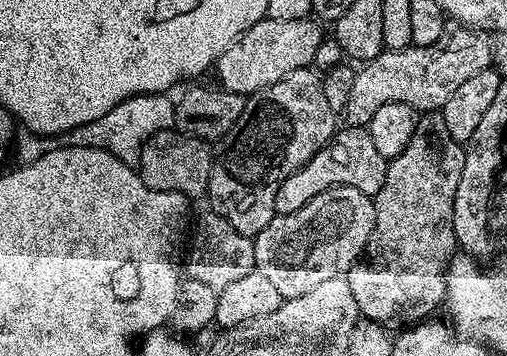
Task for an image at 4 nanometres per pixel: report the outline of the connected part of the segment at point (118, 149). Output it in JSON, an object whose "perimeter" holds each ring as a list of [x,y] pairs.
{"perimeter":[[[150,92],[148,96],[134,96],[109,110],[97,122],[75,128],[61,137],[66,146],[85,146],[86,148],[103,148],[121,162],[134,165],[138,161],[145,142],[153,134],[165,132],[175,127],[175,100],[170,95]]]}

